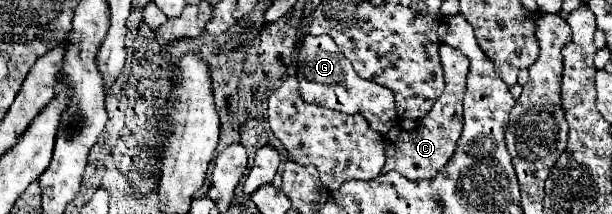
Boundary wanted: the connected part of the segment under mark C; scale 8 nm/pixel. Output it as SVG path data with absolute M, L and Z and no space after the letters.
M440 46L442 68L446 76L446 88L442 96L434 102L432 110L422 120L402 120L384 136L386 148L386 164L382 174L396 170L410 180L432 178L436 172L452 158L456 142L462 134L462 96L466 90L466 74L468 74L468 58L462 52L456 52L452 46Z

